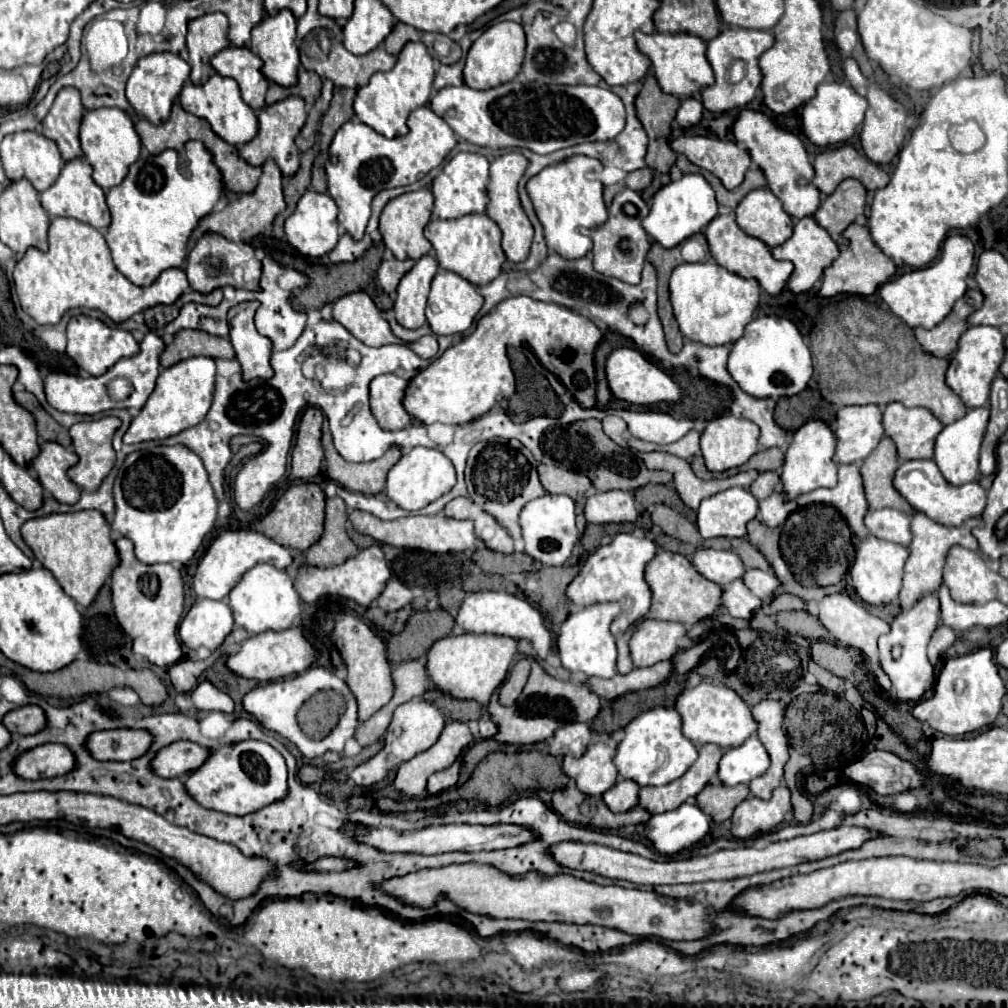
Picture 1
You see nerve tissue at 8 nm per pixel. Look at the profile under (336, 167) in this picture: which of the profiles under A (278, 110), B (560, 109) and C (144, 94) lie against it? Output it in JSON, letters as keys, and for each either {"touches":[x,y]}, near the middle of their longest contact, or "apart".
{"A":"apart","B":{"touches":[444,120]},"C":"apart"}

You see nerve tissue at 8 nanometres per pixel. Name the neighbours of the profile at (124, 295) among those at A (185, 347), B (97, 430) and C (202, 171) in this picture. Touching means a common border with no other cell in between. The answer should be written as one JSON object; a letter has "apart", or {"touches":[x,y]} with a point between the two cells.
{"A":"apart","B":"apart","C":{"touches":[126,276]}}

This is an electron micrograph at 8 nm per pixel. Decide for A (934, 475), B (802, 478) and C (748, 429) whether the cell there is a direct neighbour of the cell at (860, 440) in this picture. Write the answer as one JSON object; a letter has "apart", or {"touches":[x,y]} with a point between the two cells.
{"A":"apart","B":{"touches":[835,447]},"C":"apart"}

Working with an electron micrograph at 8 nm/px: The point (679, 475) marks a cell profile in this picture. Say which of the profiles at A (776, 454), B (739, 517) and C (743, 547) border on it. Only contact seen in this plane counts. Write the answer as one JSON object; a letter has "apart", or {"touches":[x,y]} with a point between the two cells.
{"A":{"touches":[751,469]},"B":{"touches":[719,492]},"C":"apart"}

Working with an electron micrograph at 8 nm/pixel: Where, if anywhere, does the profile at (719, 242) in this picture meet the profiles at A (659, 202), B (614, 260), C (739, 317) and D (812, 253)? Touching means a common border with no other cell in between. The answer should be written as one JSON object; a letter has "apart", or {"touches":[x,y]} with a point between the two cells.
{"A":{"touches":[708,223]},"B":"apart","C":{"touches":[738,274]},"D":{"touches":[786,260]}}

